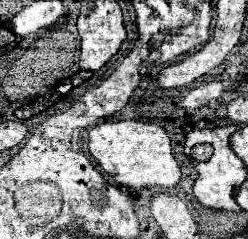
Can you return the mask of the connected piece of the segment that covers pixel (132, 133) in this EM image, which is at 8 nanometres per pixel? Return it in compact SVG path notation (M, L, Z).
M101 122L89 130L89 152L97 164L115 178L115 182L129 190L159 186L173 188L181 178L181 166L171 150L171 140L163 126L153 122Z

